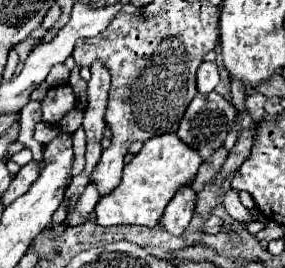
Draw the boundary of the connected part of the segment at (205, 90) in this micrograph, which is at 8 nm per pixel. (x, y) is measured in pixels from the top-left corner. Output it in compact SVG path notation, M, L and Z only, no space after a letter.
M201 62L199 70L197 70L197 90L201 94L209 94L215 90L217 82L219 82L217 64L215 62Z

